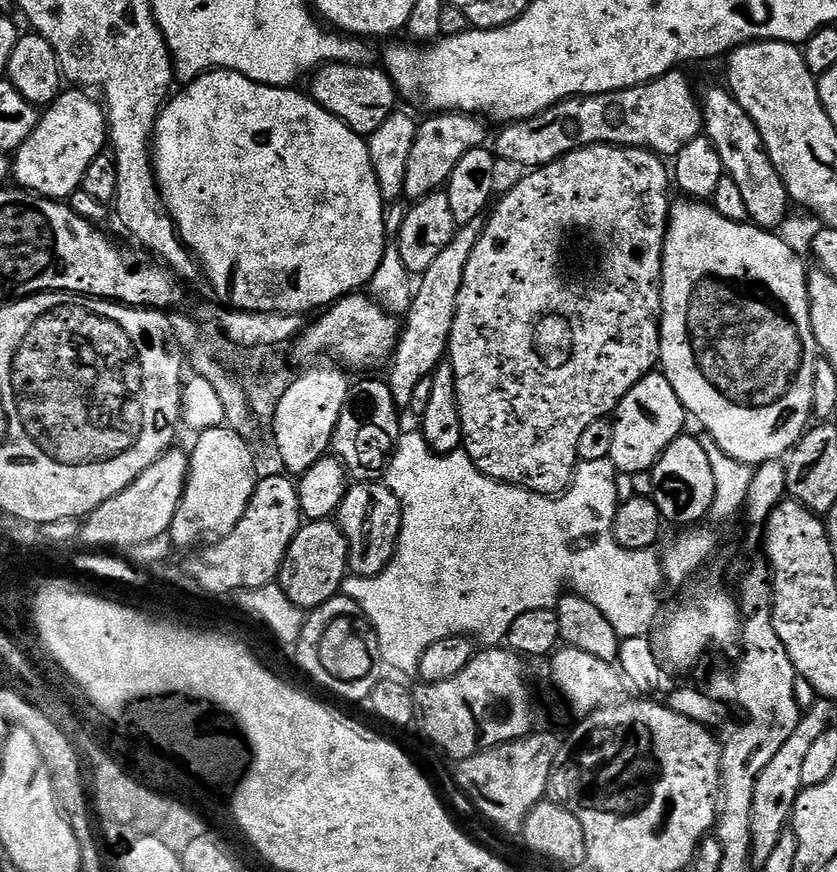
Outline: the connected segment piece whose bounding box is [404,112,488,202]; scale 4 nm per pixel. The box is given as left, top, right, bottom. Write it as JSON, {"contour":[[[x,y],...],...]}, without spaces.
{"contour":[[[445,112],[432,114],[425,124],[416,129],[414,146],[410,149],[410,159],[406,161],[406,182],[404,196],[415,202],[426,198],[431,192],[439,192],[447,185],[450,174],[454,174],[454,166],[470,150],[481,147],[488,136],[485,121],[463,112]]]}

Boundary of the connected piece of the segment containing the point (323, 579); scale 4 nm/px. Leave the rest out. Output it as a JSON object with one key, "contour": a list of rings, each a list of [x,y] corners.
{"contour":[[[332,518],[309,520],[301,523],[294,542],[290,542],[290,550],[286,550],[278,583],[294,606],[311,610],[334,598],[343,589],[349,572],[348,543],[339,523]]]}

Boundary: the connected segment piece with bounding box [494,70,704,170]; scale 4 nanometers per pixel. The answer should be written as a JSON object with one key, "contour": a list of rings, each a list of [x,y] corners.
{"contour":[[[673,70],[667,72],[665,76],[659,76],[658,79],[650,81],[648,84],[639,84],[633,88],[624,88],[621,92],[603,92],[597,96],[578,96],[570,100],[564,100],[561,104],[550,106],[542,114],[531,116],[525,120],[515,120],[513,124],[503,125],[499,129],[500,137],[494,143],[494,151],[501,161],[504,160],[508,164],[521,164],[524,170],[535,170],[545,168],[547,164],[553,164],[555,160],[561,160],[566,154],[570,154],[579,148],[589,148],[592,144],[613,144],[619,148],[644,148],[647,152],[654,152],[661,158],[675,158],[682,150],[682,146],[686,146],[686,142],[690,142],[694,137],[701,135],[704,126],[704,114],[698,99],[697,89],[692,89],[692,84],[683,76],[683,71]]]}

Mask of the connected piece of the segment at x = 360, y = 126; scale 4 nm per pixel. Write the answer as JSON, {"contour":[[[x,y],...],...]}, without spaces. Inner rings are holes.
{"contour":[[[325,64],[311,77],[310,95],[327,112],[337,116],[358,135],[372,136],[392,112],[397,111],[398,93],[392,80],[380,66],[366,64]],[[313,79],[313,80],[312,80]]]}

